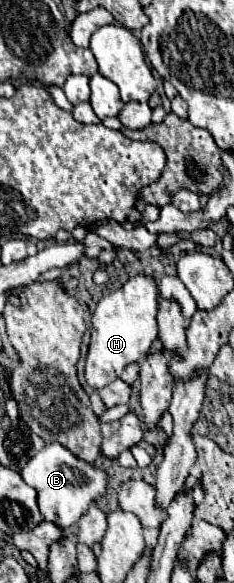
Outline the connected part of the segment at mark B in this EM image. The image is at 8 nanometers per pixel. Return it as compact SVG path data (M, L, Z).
M58 442L46 444L38 454L34 454L34 458L30 458L30 462L22 468L20 474L24 482L38 492L38 508L44 520L60 528L74 526L88 510L90 502L96 502L106 488L106 474L102 470L78 460Z

